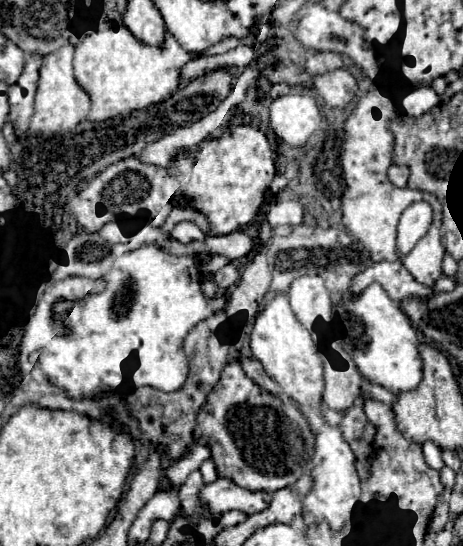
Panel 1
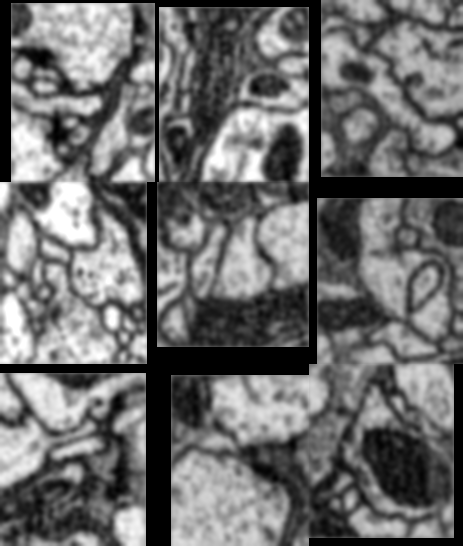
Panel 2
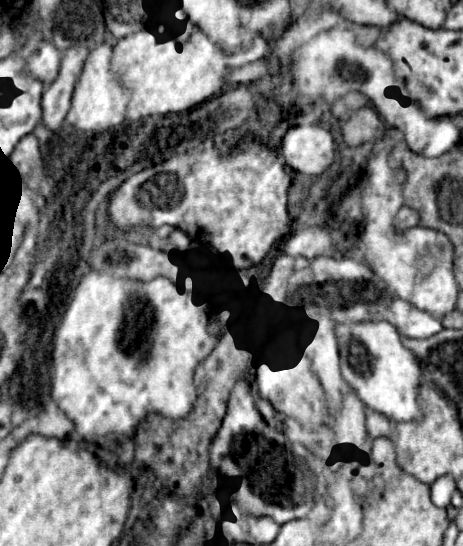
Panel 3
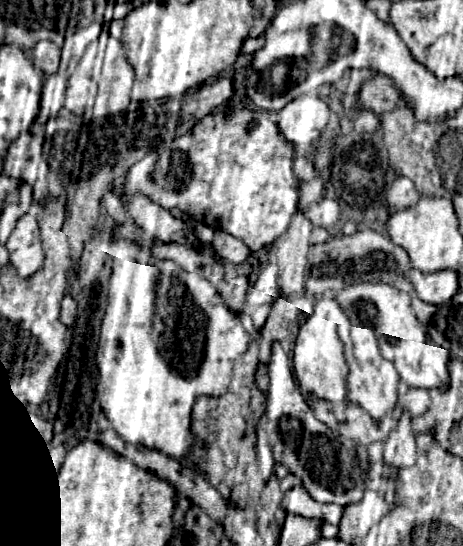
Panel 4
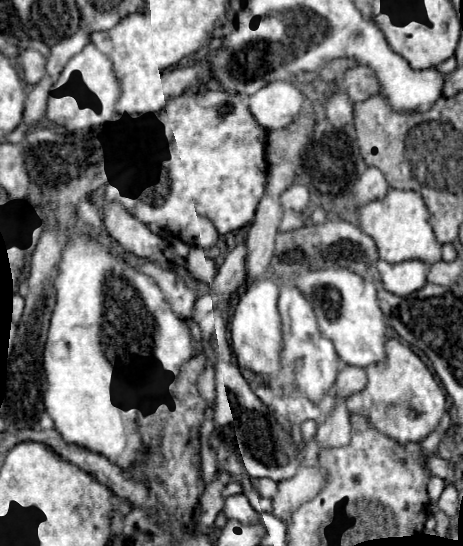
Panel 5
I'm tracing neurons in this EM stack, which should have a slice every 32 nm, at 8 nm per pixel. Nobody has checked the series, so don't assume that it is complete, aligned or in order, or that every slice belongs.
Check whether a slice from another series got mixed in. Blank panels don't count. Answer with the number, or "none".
none

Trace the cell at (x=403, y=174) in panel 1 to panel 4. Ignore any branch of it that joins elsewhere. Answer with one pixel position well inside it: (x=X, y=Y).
(x=402, y=194)

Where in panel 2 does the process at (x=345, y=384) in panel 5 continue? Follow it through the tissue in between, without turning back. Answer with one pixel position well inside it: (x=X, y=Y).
(x=50, y=250)

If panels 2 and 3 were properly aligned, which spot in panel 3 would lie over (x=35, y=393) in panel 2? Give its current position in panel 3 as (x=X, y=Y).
(x=207, y=16)

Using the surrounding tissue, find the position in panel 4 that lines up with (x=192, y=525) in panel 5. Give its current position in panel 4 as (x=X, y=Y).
(x=253, y=518)

